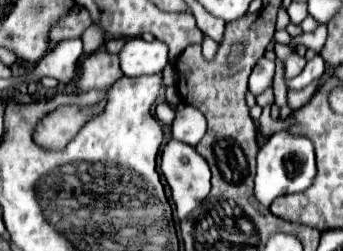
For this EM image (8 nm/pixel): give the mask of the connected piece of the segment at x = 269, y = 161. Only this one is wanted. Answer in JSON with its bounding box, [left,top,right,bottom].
[254,130,316,206]

